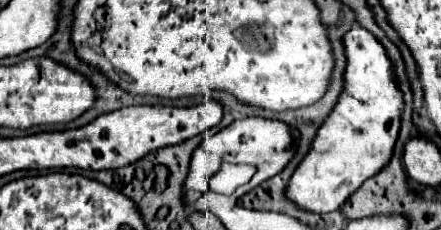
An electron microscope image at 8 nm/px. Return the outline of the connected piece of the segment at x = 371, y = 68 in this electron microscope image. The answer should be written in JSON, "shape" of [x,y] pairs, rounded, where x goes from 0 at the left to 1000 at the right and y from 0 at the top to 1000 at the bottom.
{"shape":[[[800,113],[778,157],[778,209],[787,252],[778,313],[782,374],[646,826],[646,852],[673,904],[710,930],[769,913],[828,774],[850,765],[882,704],[909,548],[914,426],[891,348],[873,209],[819,113]]]}

